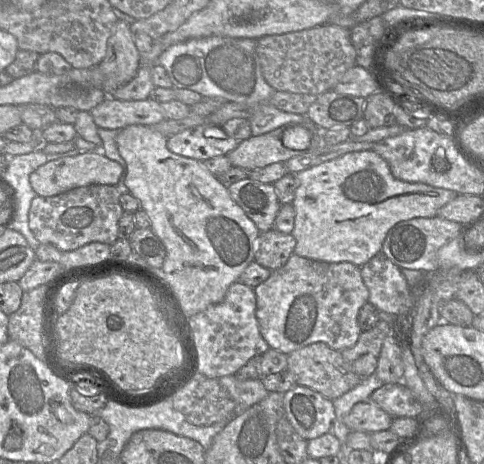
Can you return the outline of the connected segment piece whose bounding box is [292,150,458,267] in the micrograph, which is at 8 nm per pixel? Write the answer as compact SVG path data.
M373 150L349 152L295 175L294 253L312 260L350 262L359 267L381 252L388 231L397 223L435 217L442 206L458 196L453 190L396 179L388 163Z

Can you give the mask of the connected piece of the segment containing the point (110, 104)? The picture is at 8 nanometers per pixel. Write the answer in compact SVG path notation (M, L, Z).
M107 97L90 112L98 127L112 130L134 124L154 125L165 119L160 103L152 98L125 101Z

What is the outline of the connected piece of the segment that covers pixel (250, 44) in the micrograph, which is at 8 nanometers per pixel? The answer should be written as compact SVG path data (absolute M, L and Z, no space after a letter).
M222 36L193 38L169 47L160 55L157 63L160 63L166 69L176 89L189 89L200 93L203 97L221 97L227 102L238 102L251 107L252 115L249 118L249 122L252 136L266 134L287 125L307 123L306 115L284 112L269 103L275 89L267 83L262 75L260 61L256 53L257 41L258 39L253 38Z

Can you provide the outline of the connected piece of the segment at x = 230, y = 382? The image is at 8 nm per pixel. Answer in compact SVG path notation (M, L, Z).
M231 375L220 377L217 380L235 401L235 415L237 416L269 394L259 379L238 380Z

